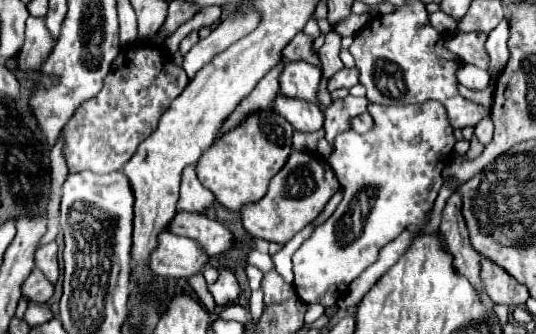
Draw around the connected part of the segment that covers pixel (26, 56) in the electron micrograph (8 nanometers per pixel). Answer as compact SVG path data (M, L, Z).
M30 16L26 20L24 46L20 48L20 52L16 56L18 68L38 70L38 64L42 64L42 60L46 60L46 56L50 56L50 48L54 48L54 44L56 44L56 40L50 34L50 30L46 28L44 18Z

